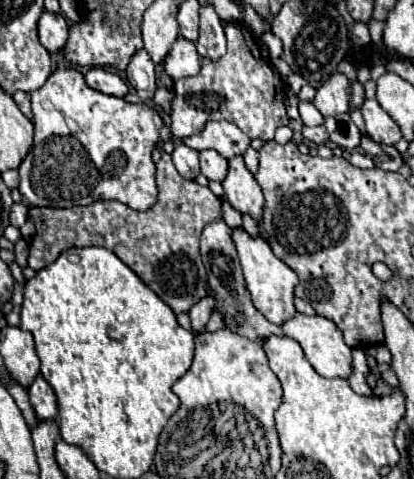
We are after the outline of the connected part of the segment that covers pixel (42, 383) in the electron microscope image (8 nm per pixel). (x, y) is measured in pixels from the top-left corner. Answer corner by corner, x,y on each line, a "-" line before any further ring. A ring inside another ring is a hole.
37,377
31,383
31,387
27,389
27,393
29,393
29,399
31,399
31,405
33,405
33,411
35,411
37,419
53,421
57,417
55,393
53,393
51,385
43,377

